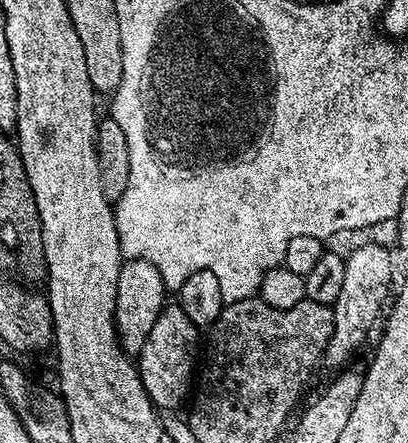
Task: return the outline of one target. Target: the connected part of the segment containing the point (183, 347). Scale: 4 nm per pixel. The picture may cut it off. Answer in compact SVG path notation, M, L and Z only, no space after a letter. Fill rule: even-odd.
M169 303L158 314L157 321L151 327L150 334L146 336L145 344L138 353L142 392L147 399L148 396L152 399L149 400L151 407L157 410L176 408L184 399L184 403L189 399L190 389L194 384L192 367L195 364L197 367L198 364L196 343L200 340L199 334L201 333L198 327L186 316L179 303Z

